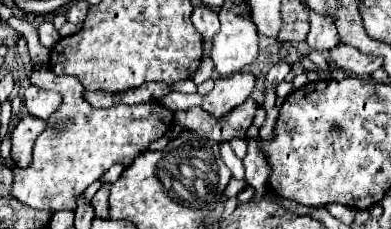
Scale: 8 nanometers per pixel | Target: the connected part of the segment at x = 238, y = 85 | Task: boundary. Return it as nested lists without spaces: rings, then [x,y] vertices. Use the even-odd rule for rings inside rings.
[[[240,71],[230,77],[216,79],[214,89],[204,97],[202,107],[210,111],[214,117],[226,115],[230,109],[244,103],[254,89],[254,75],[248,71]]]

